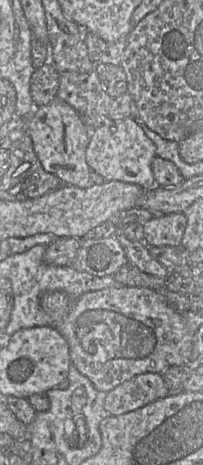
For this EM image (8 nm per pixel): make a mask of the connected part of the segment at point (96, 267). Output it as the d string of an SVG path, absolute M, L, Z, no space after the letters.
M116 233L104 238L88 236L81 239L71 266L78 271L103 277L112 276L127 263L125 252Z

